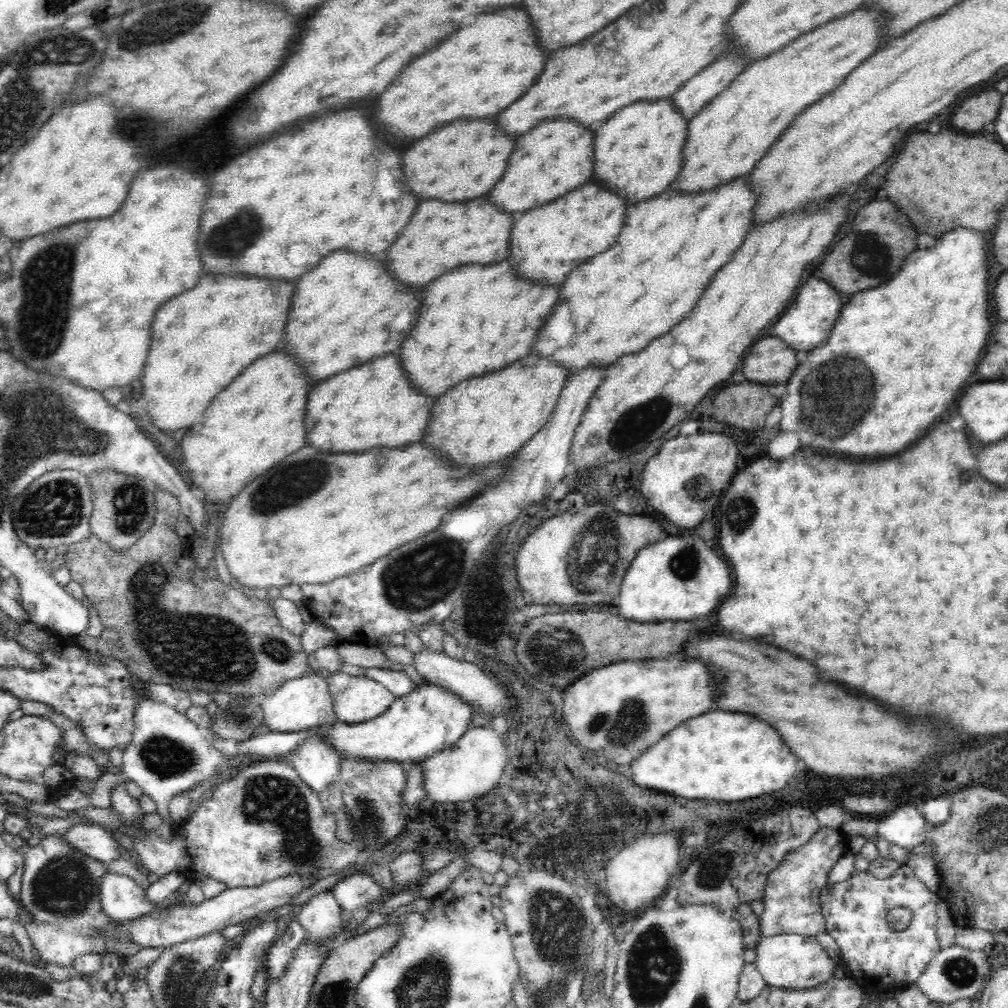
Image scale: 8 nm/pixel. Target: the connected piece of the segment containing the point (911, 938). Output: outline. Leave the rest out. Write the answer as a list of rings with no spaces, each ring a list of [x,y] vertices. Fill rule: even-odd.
[[[899,865],[894,875],[882,879],[874,877],[869,870],[854,871],[847,880],[833,884],[827,883],[826,888],[820,888],[818,900],[820,900],[822,917],[824,917],[825,932],[830,934],[840,949],[842,961],[838,964],[844,972],[854,976],[856,982],[860,980],[864,984],[872,984],[876,986],[876,989],[904,989],[908,984],[915,984],[924,974],[930,960],[941,952],[937,940],[937,908],[941,903],[940,897],[937,893],[928,890],[926,885],[916,878],[910,866]],[[896,906],[910,908],[913,912],[908,928],[901,932],[892,931],[886,923],[888,912]]]

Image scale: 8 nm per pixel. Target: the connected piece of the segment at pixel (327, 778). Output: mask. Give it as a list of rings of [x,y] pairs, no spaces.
[[[312,735],[288,756],[300,779],[316,793],[338,782],[340,757],[334,747]]]

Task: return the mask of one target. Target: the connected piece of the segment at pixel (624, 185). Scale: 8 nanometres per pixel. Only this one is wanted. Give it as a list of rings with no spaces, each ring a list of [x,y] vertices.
[[[665,99],[638,101],[628,105],[606,119],[593,130],[593,176],[592,181],[600,184],[602,188],[608,188],[626,200],[634,204],[634,200],[646,200],[646,196],[654,196],[654,192],[662,192],[662,188],[668,188],[668,184],[676,178],[682,165],[682,146],[686,142],[687,122],[678,109],[675,109],[674,100]]]

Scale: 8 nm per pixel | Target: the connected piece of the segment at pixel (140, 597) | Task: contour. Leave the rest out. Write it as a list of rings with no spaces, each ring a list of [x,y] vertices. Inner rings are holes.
[[[169,521],[159,526],[152,525],[144,533],[144,536],[138,539],[136,544],[133,544],[130,548],[126,548],[123,551],[114,551],[108,543],[96,539],[92,534],[84,540],[78,541],[68,547],[68,551],[64,557],[64,566],[70,571],[72,582],[78,582],[80,584],[84,596],[87,598],[87,603],[96,610],[100,622],[104,626],[98,637],[89,637],[88,635],[80,634],[77,638],[79,646],[84,646],[85,650],[89,650],[89,652],[98,653],[102,660],[118,660],[124,663],[124,666],[126,666],[129,672],[132,675],[136,674],[136,678],[142,682],[166,683],[188,694],[190,690],[202,690],[202,692],[208,692],[208,694],[210,692],[226,692],[226,694],[232,694],[232,696],[236,696],[236,694],[238,696],[248,694],[248,696],[263,699],[272,695],[286,680],[306,676],[306,670],[308,670],[309,665],[307,663],[308,654],[302,649],[302,645],[300,644],[301,639],[294,636],[294,634],[286,630],[283,626],[280,626],[277,614],[268,605],[268,601],[266,599],[258,599],[258,597],[248,599],[242,593],[242,590],[236,590],[232,586],[224,586],[218,580],[218,574],[214,570],[204,570],[204,572],[198,570],[196,564],[194,564],[194,560],[188,554],[184,556],[184,540],[180,540],[172,530],[168,530],[168,526]]]

